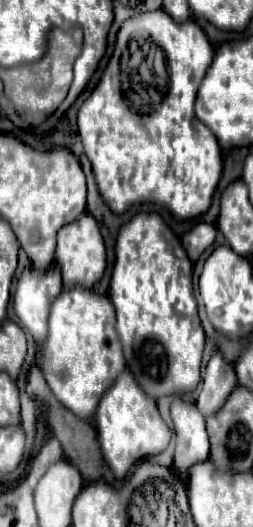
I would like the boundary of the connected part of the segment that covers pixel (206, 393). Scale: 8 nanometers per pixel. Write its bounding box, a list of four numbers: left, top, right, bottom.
[197,352,237,416]

